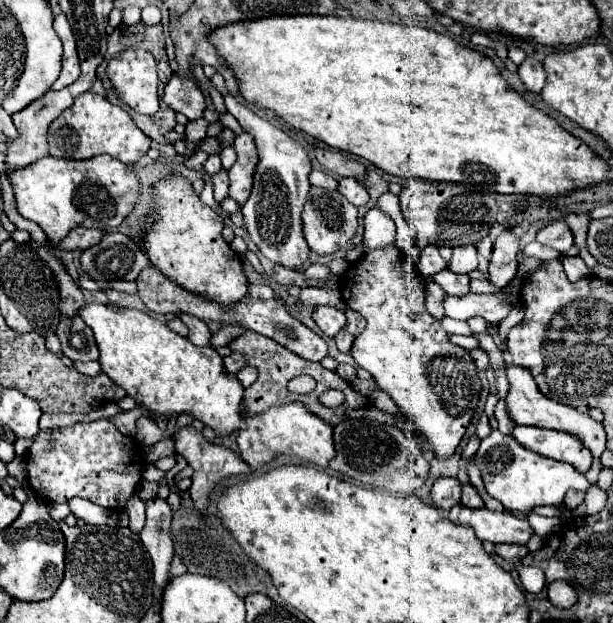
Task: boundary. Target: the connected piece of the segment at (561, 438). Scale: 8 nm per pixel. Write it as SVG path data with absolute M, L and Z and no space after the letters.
M515 427L513 437L523 443L523 447L531 451L539 451L539 455L553 457L565 463L579 467L579 471L587 471L591 467L593 455L591 451L579 441L579 437L567 431L549 431L537 427Z

